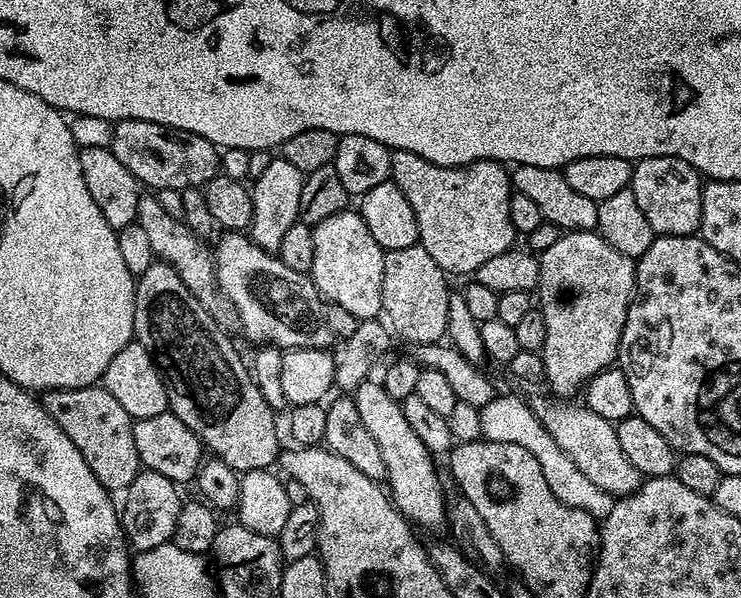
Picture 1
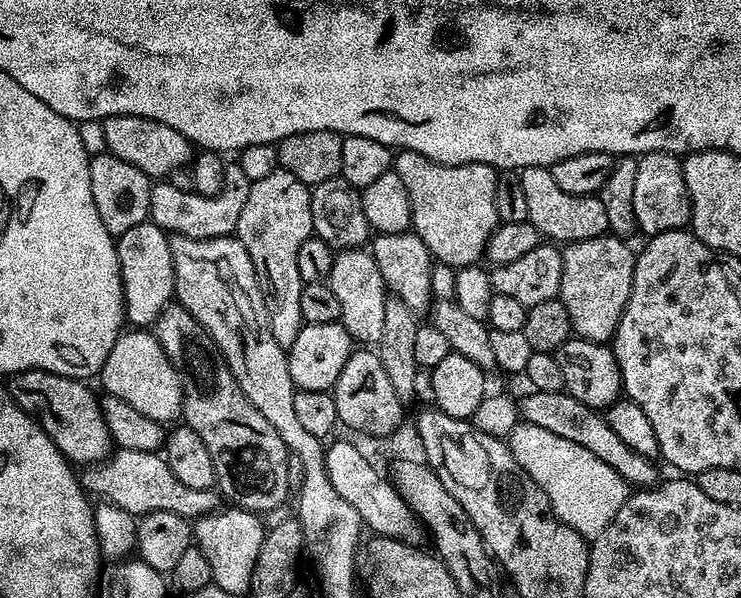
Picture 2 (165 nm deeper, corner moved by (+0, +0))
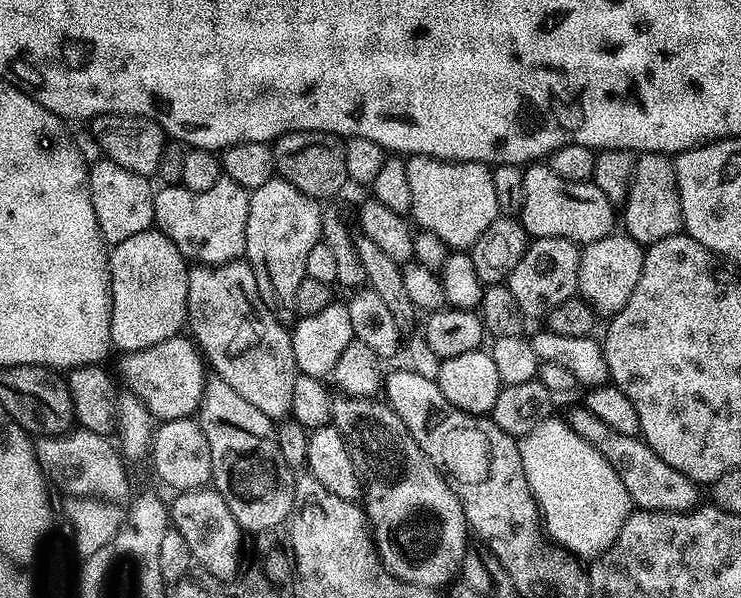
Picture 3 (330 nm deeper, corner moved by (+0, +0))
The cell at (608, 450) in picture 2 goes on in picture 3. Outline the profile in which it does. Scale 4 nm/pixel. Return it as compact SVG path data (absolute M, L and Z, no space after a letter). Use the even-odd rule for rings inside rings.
M576 406L570 417L572 429L590 446L594 446L614 466L614 474L622 478L622 486L626 486L626 494L630 494L633 505L646 512L691 512L701 503L700 492L695 480L686 478L674 466L666 466L654 450L640 436L618 434L618 430L610 430L601 419L594 418L582 406Z

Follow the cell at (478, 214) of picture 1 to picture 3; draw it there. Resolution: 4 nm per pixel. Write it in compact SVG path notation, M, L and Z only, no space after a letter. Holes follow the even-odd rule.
M408 156L404 165L410 181L411 219L416 219L423 231L438 234L438 238L442 238L449 249L471 249L472 244L478 242L478 238L482 238L484 231L500 216L489 165L479 164L477 160L438 160L435 156Z

